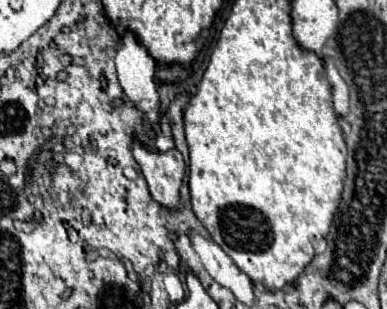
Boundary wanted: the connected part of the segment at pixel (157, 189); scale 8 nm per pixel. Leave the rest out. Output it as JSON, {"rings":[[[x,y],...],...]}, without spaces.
{"rings":[[[134,139],[132,155],[148,181],[152,197],[162,205],[176,209],[180,205],[180,185],[184,177],[184,159],[174,147],[170,153],[154,153],[144,143]]]}

